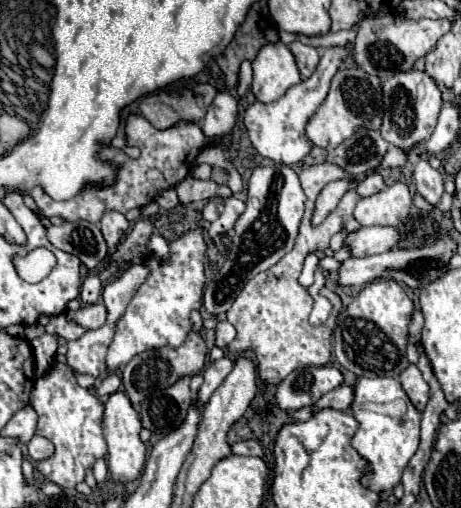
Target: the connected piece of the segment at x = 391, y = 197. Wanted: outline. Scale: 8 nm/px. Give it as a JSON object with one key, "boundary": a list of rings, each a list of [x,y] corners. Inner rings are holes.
{"boundary":[[[396,182],[380,194],[362,198],[354,208],[360,226],[398,226],[406,220],[412,206],[412,194],[406,184]]]}

